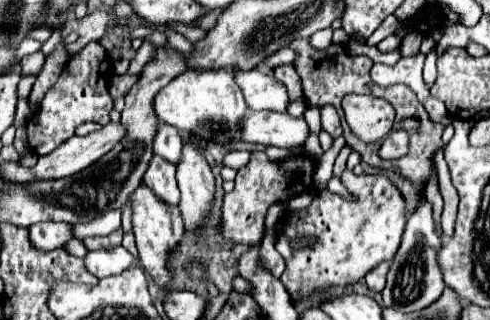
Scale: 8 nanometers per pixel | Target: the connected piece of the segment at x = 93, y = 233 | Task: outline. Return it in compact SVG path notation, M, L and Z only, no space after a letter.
M108 211L90 223L73 224L72 236L81 240L86 237L106 236L116 231L118 227L120 227L120 211Z

